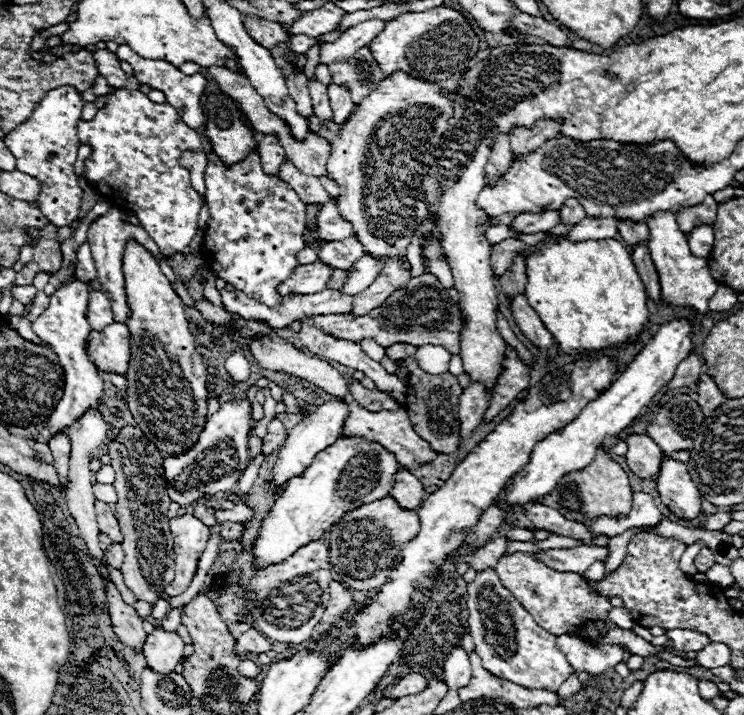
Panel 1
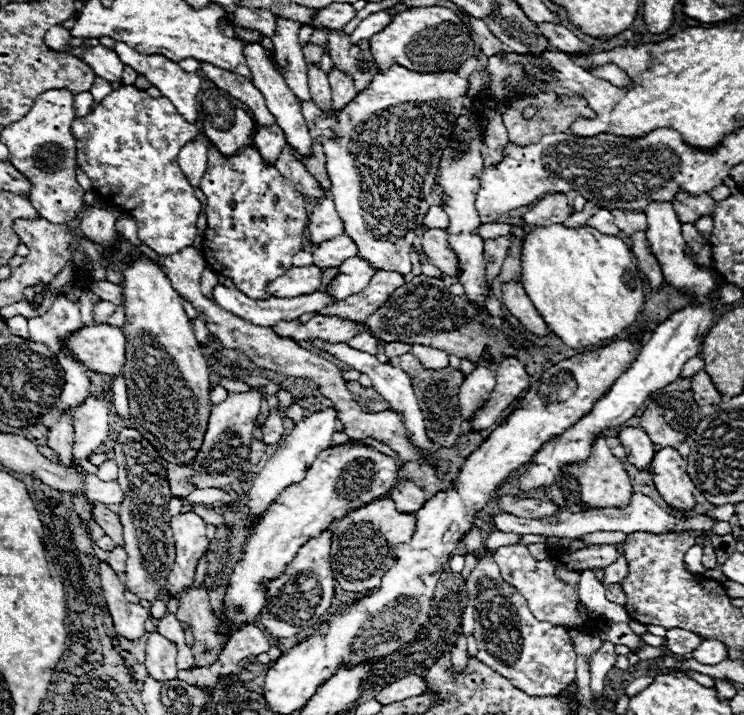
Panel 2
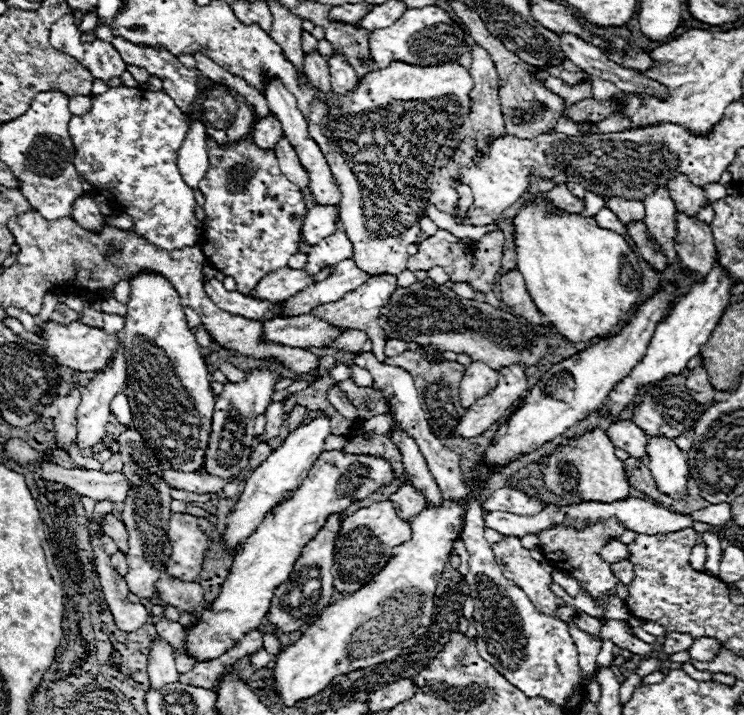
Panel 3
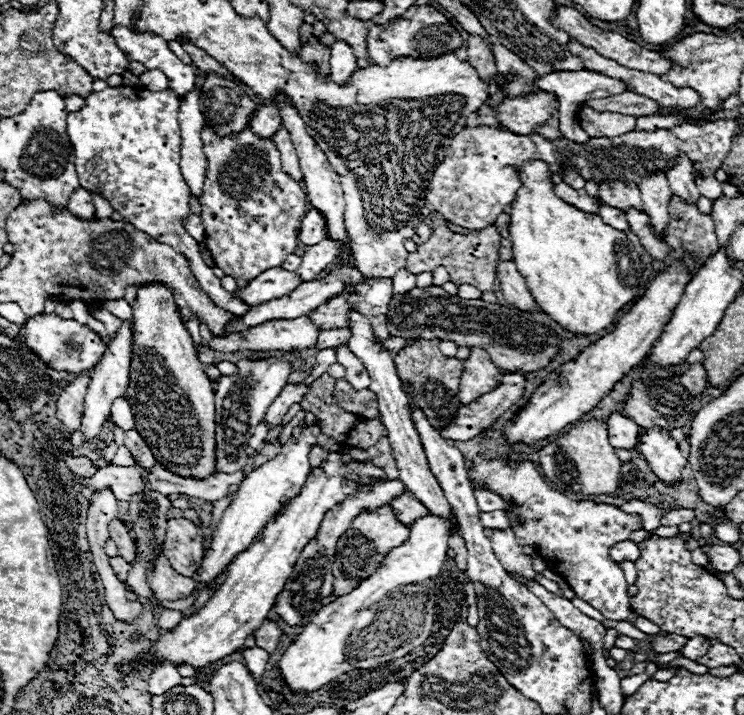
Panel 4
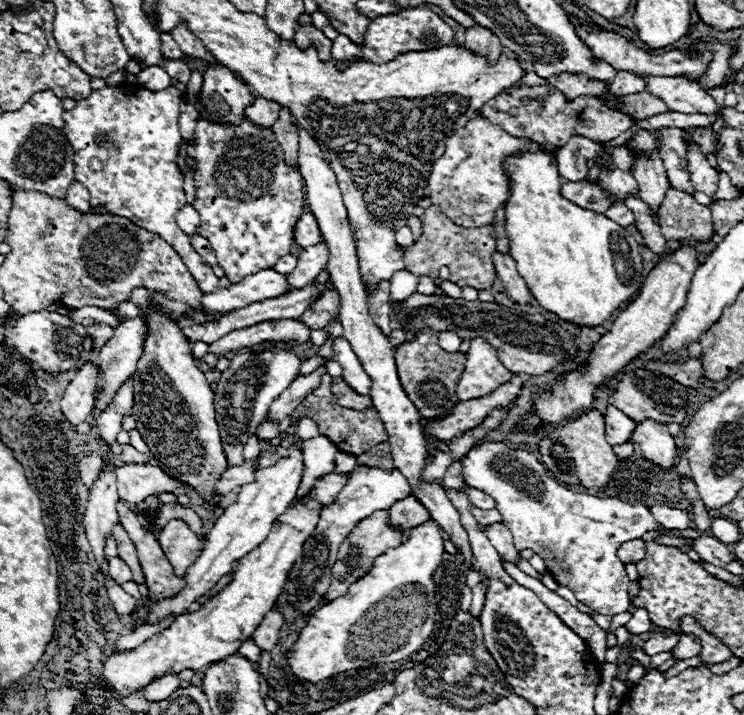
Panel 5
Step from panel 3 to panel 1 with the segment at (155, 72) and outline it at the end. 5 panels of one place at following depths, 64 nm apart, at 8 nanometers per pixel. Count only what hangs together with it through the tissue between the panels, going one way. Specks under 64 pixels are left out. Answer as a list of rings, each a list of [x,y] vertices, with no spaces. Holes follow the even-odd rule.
[[[118,46],[116,56],[118,56],[120,60],[132,64],[134,76],[136,76],[142,84],[148,84],[150,88],[164,92],[166,102],[172,104],[172,106],[178,110],[180,118],[182,118],[190,128],[194,128],[194,130],[200,132],[200,128],[204,126],[204,114],[202,114],[202,108],[200,108],[200,96],[202,96],[202,92],[204,92],[204,88],[206,88],[206,84],[208,84],[208,80],[206,80],[202,74],[186,76],[186,74],[180,72],[180,68],[168,64],[166,60],[148,60],[148,58],[142,58],[142,56],[138,56],[136,52],[132,52],[132,48],[128,48],[128,46]]]

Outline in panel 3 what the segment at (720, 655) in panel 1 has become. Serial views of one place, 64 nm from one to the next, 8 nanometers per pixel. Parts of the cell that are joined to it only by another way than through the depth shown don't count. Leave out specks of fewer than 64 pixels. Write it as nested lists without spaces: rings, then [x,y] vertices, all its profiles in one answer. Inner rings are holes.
[[[704,636],[704,638],[696,638],[696,644],[688,648],[688,654],[692,660],[712,660],[718,650],[720,650],[720,642]]]

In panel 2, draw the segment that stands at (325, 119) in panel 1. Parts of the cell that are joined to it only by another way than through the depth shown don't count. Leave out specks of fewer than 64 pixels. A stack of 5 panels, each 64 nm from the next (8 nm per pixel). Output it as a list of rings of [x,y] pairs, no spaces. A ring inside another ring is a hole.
[[[310,64],[310,66],[308,66],[308,88],[310,88],[312,100],[318,102],[318,106],[320,106],[322,110],[330,110],[330,108],[332,108],[328,74],[326,74],[324,70],[320,70],[318,64]]]

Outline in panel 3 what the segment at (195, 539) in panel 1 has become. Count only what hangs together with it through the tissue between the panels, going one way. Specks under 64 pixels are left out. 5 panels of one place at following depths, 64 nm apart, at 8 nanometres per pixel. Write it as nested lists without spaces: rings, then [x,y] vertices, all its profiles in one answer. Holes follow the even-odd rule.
[[[173,513],[168,524],[168,540],[172,544],[172,576],[182,580],[198,580],[208,536],[200,532],[198,518],[185,513]]]

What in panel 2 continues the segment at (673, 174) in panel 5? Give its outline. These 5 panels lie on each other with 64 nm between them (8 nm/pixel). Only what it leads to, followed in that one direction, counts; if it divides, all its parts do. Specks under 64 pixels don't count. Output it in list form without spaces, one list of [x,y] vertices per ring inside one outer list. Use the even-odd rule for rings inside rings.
[[[678,192],[676,194],[676,202],[674,202],[674,210],[676,210],[676,214],[678,214],[678,218],[682,220],[682,222],[696,222],[700,216],[704,216],[704,214],[710,214],[712,216],[712,212],[714,212],[714,200],[708,196],[708,194],[696,194],[696,196],[692,196],[692,194],[688,194],[688,192]]]

